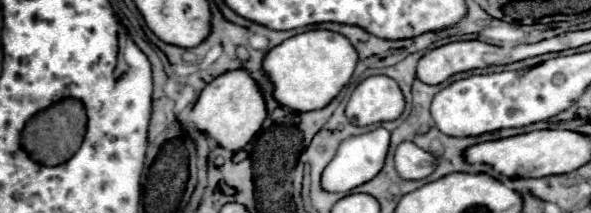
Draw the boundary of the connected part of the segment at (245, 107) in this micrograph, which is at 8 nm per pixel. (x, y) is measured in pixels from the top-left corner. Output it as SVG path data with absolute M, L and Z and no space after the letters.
M234 69L222 73L204 87L192 109L192 121L200 131L214 137L220 147L236 151L242 149L254 137L254 133L258 133L266 113L266 101L254 77L246 69Z

